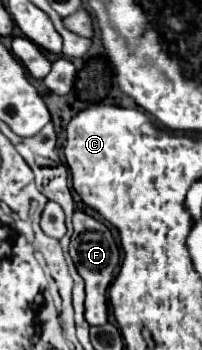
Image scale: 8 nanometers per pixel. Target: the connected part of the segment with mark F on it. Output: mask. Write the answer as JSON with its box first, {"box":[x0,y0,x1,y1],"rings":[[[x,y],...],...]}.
{"box":[69,211,119,325],"rings":[[[75,211],[73,215],[73,237],[71,237],[71,245],[69,245],[69,255],[75,261],[75,267],[79,271],[79,275],[85,279],[85,291],[87,291],[87,299],[85,299],[85,319],[89,325],[105,325],[107,323],[107,289],[113,281],[113,273],[119,265],[119,247],[113,239],[111,229],[97,221],[95,217],[87,215],[85,211]]]}

